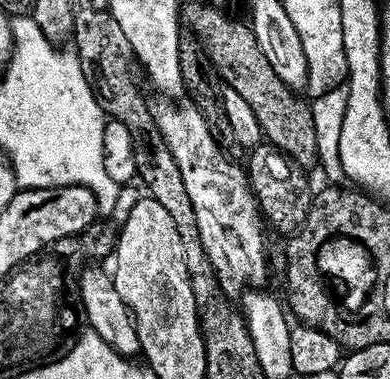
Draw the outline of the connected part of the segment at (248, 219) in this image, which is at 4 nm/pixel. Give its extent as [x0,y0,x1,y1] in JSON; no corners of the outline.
[152,102,267,294]

